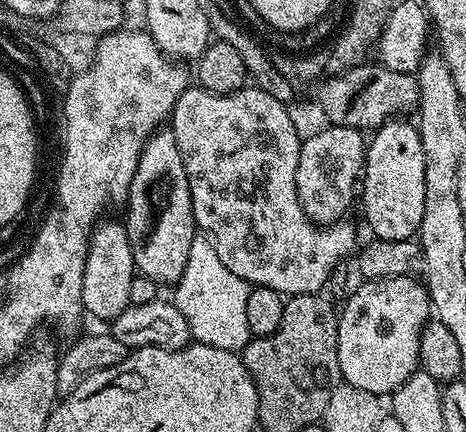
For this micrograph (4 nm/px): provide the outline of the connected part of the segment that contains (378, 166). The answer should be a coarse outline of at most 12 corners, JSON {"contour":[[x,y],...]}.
{"contour":[[390,118],[364,154],[364,216],[410,240],[426,210],[420,129]]}

